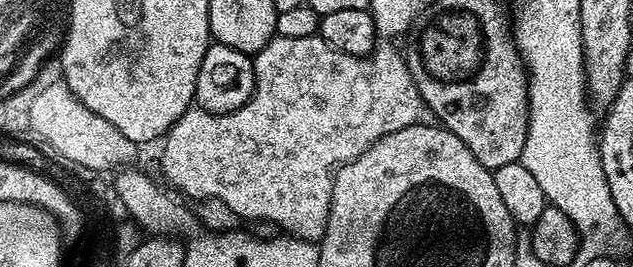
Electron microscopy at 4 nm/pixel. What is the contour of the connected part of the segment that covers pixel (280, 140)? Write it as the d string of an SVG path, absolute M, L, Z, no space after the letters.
M275 34L274 38L260 49L258 54L253 56L254 61L254 92L252 97L240 109L236 109L227 115L210 115L201 109L191 109L183 113L175 123L170 126L170 130L164 136L162 147L162 171L166 174L166 179L175 187L175 192L183 191L187 195L187 200L205 201L209 199L219 199L232 213L237 215L239 220L250 219L249 221L262 220L264 222L274 222L279 232L295 239L305 239L307 241L321 240L328 213L330 212L330 202L332 201L332 185L334 184L334 173L345 163L352 162L360 153L367 151L380 137L388 137L388 133L396 133L396 129L404 129L408 125L419 122L423 114L424 104L416 85L412 81L412 73L408 69L403 52L394 47L379 45L374 48L371 55L361 59L360 57L348 57L339 51L329 49L323 50L323 55L310 55L310 50L316 45L314 39L308 37L284 37Z

